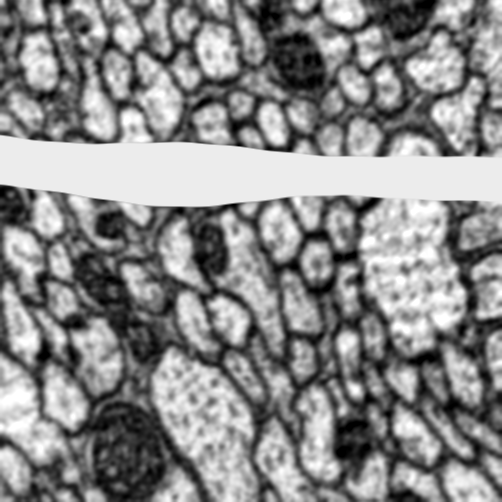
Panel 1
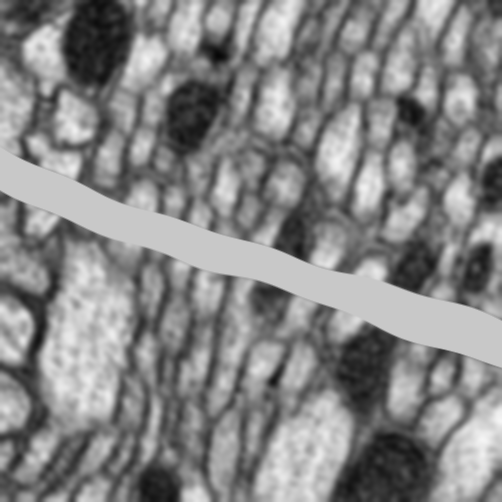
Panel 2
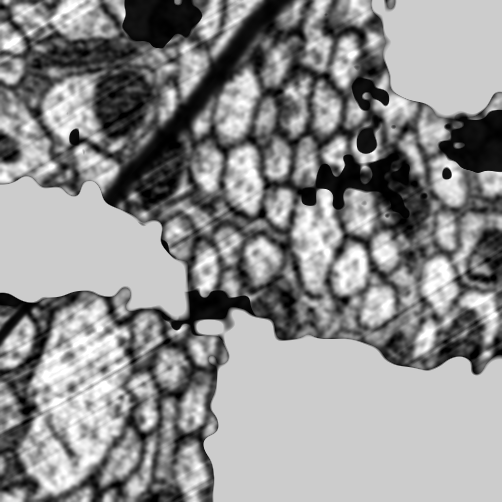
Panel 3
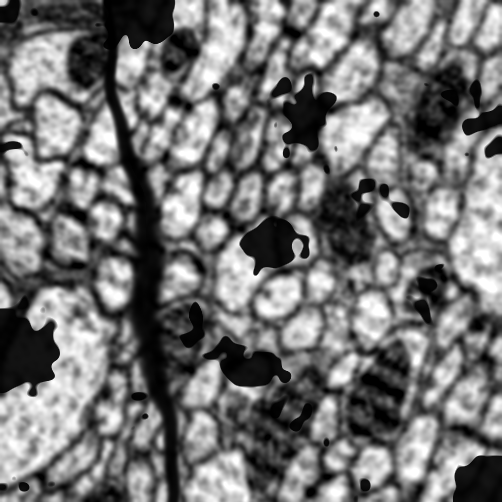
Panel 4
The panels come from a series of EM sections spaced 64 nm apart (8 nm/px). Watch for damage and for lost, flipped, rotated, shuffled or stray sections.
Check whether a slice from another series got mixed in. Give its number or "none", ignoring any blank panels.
none

